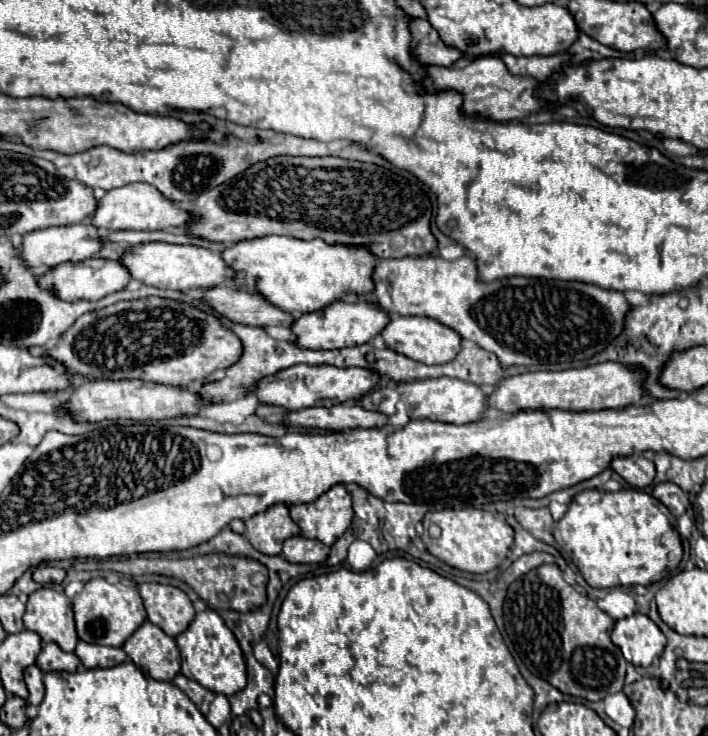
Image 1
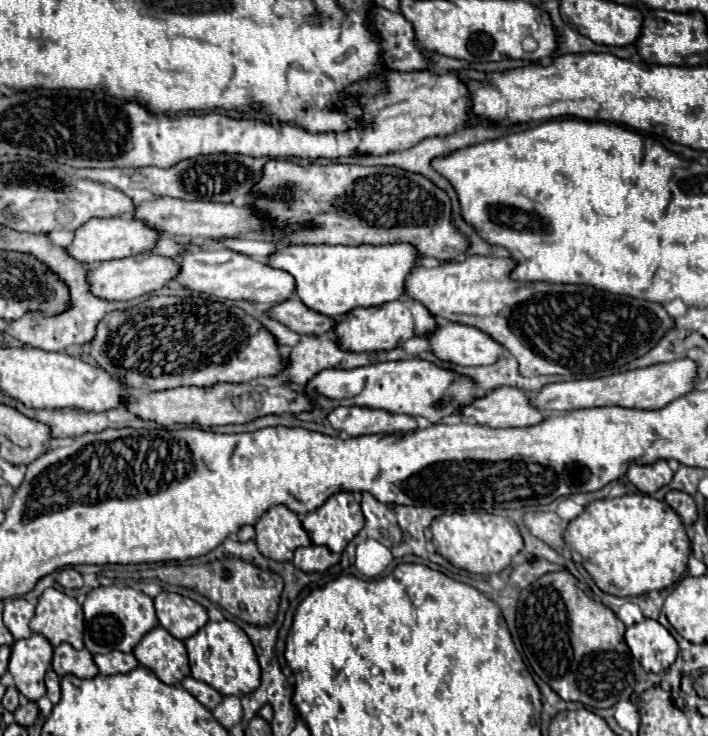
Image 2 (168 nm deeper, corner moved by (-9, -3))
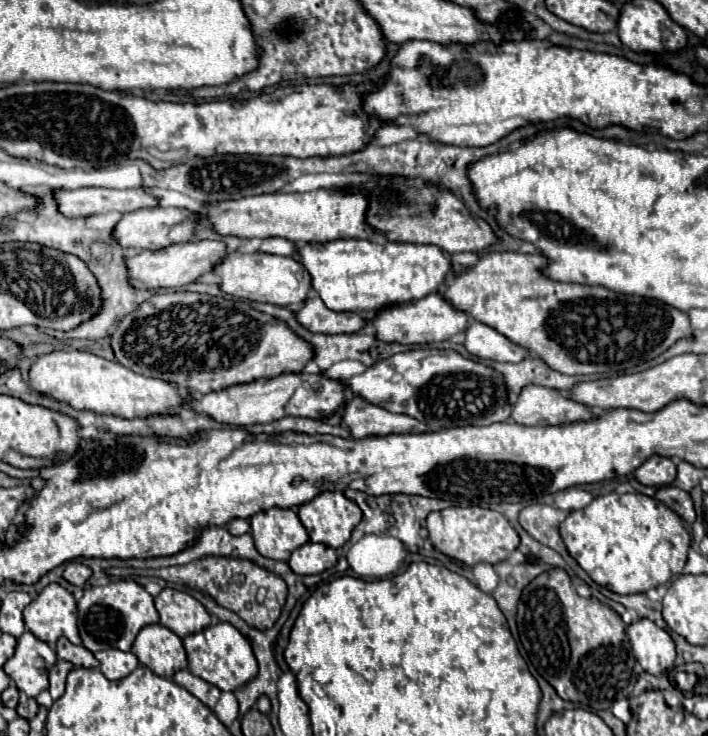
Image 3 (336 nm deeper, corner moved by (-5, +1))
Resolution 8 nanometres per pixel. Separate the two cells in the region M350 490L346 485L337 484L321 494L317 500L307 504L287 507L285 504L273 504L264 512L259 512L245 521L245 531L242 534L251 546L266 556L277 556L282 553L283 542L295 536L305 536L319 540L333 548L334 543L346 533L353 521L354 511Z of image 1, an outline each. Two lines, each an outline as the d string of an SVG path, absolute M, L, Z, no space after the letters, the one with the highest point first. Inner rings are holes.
M337 484L313 502L290 506L290 515L299 526L300 535L333 548L353 521L351 500L349 488Z
M273 504L264 512L247 519L242 534L251 546L266 556L282 553L283 542L300 535L300 529L290 515L290 507Z

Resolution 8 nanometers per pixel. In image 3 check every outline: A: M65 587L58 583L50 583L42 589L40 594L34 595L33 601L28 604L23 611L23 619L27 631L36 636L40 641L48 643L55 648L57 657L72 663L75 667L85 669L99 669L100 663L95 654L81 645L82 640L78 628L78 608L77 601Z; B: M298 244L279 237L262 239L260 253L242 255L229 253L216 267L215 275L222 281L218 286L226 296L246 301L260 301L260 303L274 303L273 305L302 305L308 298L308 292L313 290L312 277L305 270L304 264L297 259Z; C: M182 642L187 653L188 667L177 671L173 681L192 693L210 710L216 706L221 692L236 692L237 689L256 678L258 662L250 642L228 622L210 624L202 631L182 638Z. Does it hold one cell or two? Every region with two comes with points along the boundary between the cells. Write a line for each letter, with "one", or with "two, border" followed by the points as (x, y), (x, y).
A: two, border (80, 644), (72, 643), (62, 636), (55, 643), (55, 647)
B: two, border (260, 252), (294, 256), (296, 258)
C: two, border (186, 669), (213, 684), (221, 691)

